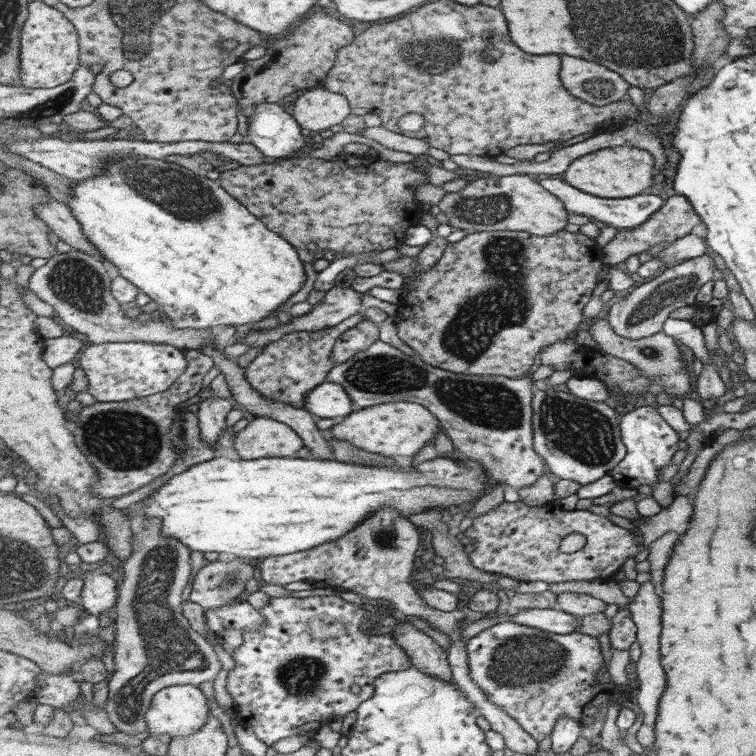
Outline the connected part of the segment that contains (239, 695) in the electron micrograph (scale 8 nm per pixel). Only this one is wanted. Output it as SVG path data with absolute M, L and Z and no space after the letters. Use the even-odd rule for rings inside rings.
M340 596L272 597L261 611L268 625L244 634L243 644L233 653L236 666L229 672L227 690L235 700L234 712L242 718L241 724L254 728L270 746L288 736L313 735L325 724L331 724L336 716L360 709L362 702L377 693L377 680L384 673L414 668L412 656L396 642L394 634L366 634L362 628L368 622L368 612ZM354 684L362 684L364 688L368 684L368 692L354 694Z

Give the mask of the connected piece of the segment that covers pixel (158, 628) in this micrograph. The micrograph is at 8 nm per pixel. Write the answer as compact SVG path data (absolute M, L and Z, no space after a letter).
M145 515L135 520L133 543L136 543L136 545L142 545L143 548L142 550L138 551L133 550L134 554L132 554L132 556L130 556L130 558L124 564L125 579L121 586L121 596L116 608L118 616L114 625L116 628L116 640L114 644L114 662L116 663L116 672L109 682L110 691L106 709L108 713L110 713L110 718L114 721L114 724L116 724L117 728L120 731L126 732L128 734L142 734L142 732L150 731L150 723L146 718L148 717L150 708L153 706L154 698L159 693L162 693L165 688L187 684L202 686L202 684L206 684L206 682L214 682L214 680L218 678L218 674L220 674L223 669L222 662L220 662L220 658L218 658L218 652L216 652L214 645L212 645L208 638L202 635L200 631L194 629L192 626L192 621L185 615L184 592L186 592L186 588L188 588L188 584L190 584L191 578L194 574L193 551L176 538L164 537L162 531L163 524L164 522L162 522L160 518L148 518L148 516Z

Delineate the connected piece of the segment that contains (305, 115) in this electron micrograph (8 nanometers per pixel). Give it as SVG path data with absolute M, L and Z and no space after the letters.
M321 85L299 96L291 111L302 128L322 132L332 126L342 125L352 116L352 109L348 96Z

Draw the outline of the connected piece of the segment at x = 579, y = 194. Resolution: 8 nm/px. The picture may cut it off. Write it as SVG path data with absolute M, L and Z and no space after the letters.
M542 177L541 184L550 190L558 198L562 199L562 202L566 204L566 208L575 214L582 214L582 216L588 216L591 220L597 220L603 225L611 225L615 228L636 228L650 220L663 204L665 200L662 200L660 196L654 196L649 192L639 195L633 198L602 198L598 195L592 195L576 186L572 186L565 180L558 180L558 178Z

